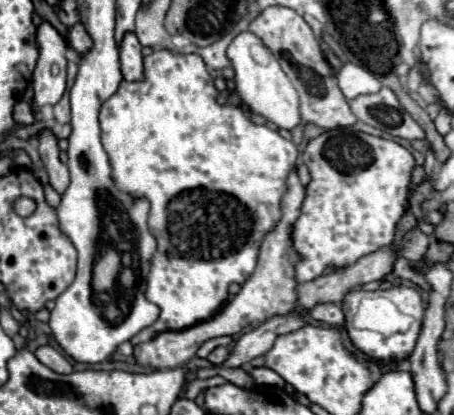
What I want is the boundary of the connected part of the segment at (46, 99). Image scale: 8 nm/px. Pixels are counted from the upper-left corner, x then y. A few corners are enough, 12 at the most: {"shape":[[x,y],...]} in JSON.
{"shape":[[43,21],[33,73],[33,111],[65,93],[67,43]]}

